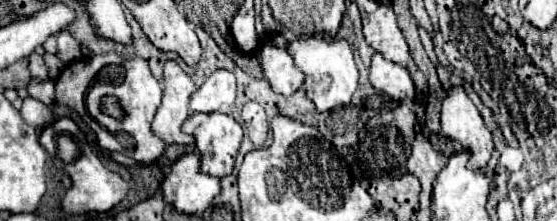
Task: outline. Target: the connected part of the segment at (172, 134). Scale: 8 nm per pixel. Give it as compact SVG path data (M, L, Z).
M174 62L164 64L164 98L158 114L152 122L152 130L166 144L192 144L194 136L182 132L182 124L188 118L190 96L196 92L190 76Z

